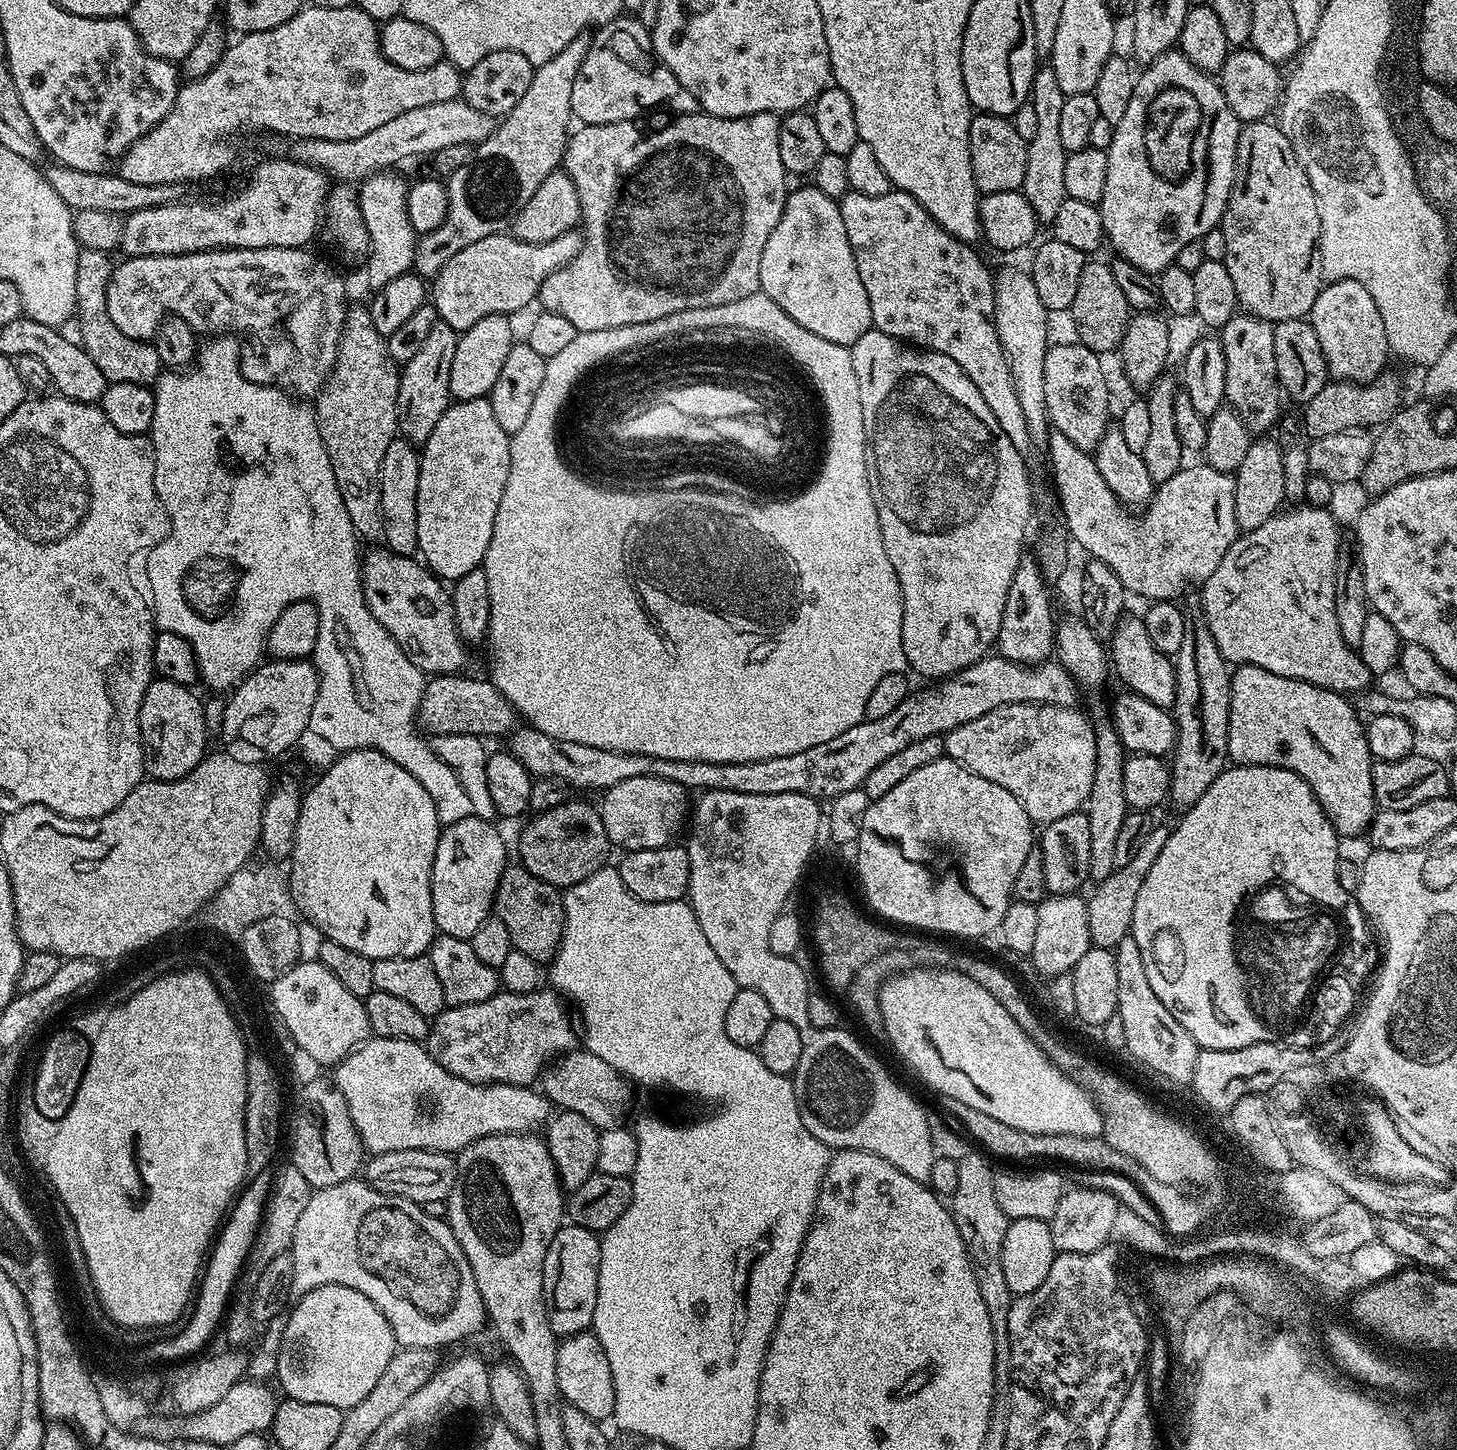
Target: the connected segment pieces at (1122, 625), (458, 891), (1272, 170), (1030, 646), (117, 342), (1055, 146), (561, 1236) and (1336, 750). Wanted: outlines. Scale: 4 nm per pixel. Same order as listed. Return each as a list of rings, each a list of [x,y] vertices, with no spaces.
[[[1125,615],[1116,624],[1110,643],[1110,664],[1114,669],[1114,676],[1124,683],[1127,691],[1154,702],[1154,706],[1171,709],[1176,703],[1176,666],[1169,657],[1154,650],[1154,642],[1146,634],[1146,626],[1139,615]]]
[[[462,818],[458,822],[447,825],[438,838],[438,850],[434,854],[432,867],[432,909],[437,933],[454,938],[467,940],[482,926],[482,922],[493,911],[496,903],[498,882],[502,878],[505,868],[509,867],[508,848],[500,837],[492,820]]]
[[[1267,119],[1245,123],[1238,134],[1238,146],[1236,147],[1236,181],[1230,190],[1230,198],[1226,202],[1224,216],[1218,225],[1226,234],[1226,258],[1223,262],[1226,270],[1230,270],[1230,278],[1234,278],[1236,303],[1247,315],[1257,316],[1260,320],[1267,320],[1269,322],[1303,320],[1311,313],[1314,302],[1318,298],[1322,287],[1320,258],[1317,256],[1317,248],[1320,245],[1318,198],[1310,186],[1308,172],[1302,170],[1302,166],[1294,154],[1290,138],[1286,138],[1286,134],[1282,134],[1279,123],[1270,123]]]
[[[1021,559],[1018,570],[1010,582],[1010,594],[1002,610],[1002,626],[996,635],[995,647],[999,655],[1019,664],[1043,664],[1053,655],[1056,646],[1057,617],[1052,617],[1052,600],[1048,597],[1049,585],[1035,559]]]
[[[90,250],[81,251],[78,258],[78,278],[74,278],[76,291],[75,319],[80,319],[79,343],[84,345],[86,354],[94,358],[98,370],[104,372],[110,382],[126,382],[127,384],[155,385],[162,375],[162,365],[158,358],[155,343],[126,338],[114,322],[110,322],[110,310],[106,310],[106,286],[112,277],[114,267],[109,253]]]
[[[1051,66],[1037,67],[1032,79],[1032,94],[1030,103],[1038,117],[1038,130],[1034,138],[1027,140],[1028,153],[1026,154],[1026,174],[1022,178],[1019,191],[1024,193],[1026,202],[1034,206],[1037,221],[1051,222],[1054,214],[1058,214],[1058,206],[1062,206],[1066,190],[1066,158],[1068,151],[1063,148],[1058,122],[1061,120],[1061,111],[1065,100],[1062,86],[1058,86],[1058,78],[1054,78]]]
[[[571,1222],[561,1226],[554,1234],[554,1242],[550,1242],[550,1250],[546,1250],[542,1274],[544,1301],[548,1307],[552,1332],[557,1338],[591,1329],[594,1306],[598,1302],[599,1269],[600,1236]]]
[[[1241,664],[1232,672],[1230,694],[1230,726],[1228,727],[1228,758],[1233,765],[1257,764],[1296,772],[1314,790],[1324,813],[1330,818],[1337,836],[1363,837],[1376,815],[1373,758],[1364,733],[1366,724],[1352,708],[1347,695],[1314,686],[1305,680],[1282,678],[1253,664]]]

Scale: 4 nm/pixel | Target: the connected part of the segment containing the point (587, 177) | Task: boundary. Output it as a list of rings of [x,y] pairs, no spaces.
[[[697,110],[673,115],[671,119],[669,124],[664,124],[653,132],[640,120],[623,120],[609,124],[586,124],[577,127],[577,132],[575,129],[569,135],[562,168],[577,187],[582,239],[578,254],[570,258],[566,266],[554,270],[554,274],[550,274],[546,282],[542,282],[538,304],[545,312],[562,314],[562,318],[569,320],[576,327],[577,332],[614,330],[618,326],[654,322],[658,318],[666,318],[682,310],[726,306],[726,302],[738,302],[738,298],[746,298],[760,291],[762,250],[766,250],[766,238],[770,238],[774,226],[778,226],[782,218],[784,204],[788,200],[790,191],[790,185],[784,181],[786,173],[782,166],[782,158],[778,155],[778,130],[781,117],[774,112],[763,112],[753,116],[723,120],[717,116],[710,116],[703,110]]]

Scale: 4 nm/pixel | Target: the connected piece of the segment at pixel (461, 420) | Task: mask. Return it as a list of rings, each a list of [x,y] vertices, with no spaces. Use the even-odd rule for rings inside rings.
[[[487,398],[473,400],[457,400],[449,403],[446,414],[434,426],[434,434],[422,446],[420,452],[420,473],[418,474],[418,552],[423,563],[435,576],[444,582],[455,582],[462,574],[470,574],[470,570],[481,567],[484,563],[486,546],[490,546],[490,534],[494,534],[494,514],[498,514],[498,502],[502,502],[502,490],[506,490],[506,478],[512,476],[512,442],[510,433],[502,430],[502,425],[494,419],[494,409]]]

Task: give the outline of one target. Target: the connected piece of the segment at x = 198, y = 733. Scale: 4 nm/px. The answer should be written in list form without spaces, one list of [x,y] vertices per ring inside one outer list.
[[[156,678],[144,692],[140,741],[144,747],[144,770],[151,779],[177,780],[204,761],[204,747],[210,744],[210,739],[204,725],[204,705],[192,691],[187,684]]]

